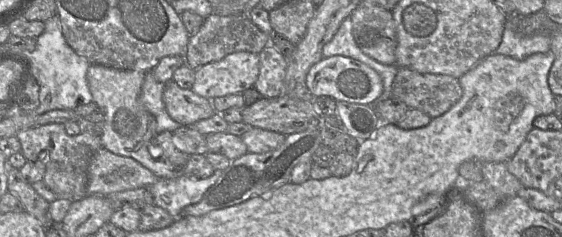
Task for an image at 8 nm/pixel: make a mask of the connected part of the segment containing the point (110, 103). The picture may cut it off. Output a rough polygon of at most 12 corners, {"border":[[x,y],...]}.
{"border":[[91,64],[102,147],[163,179],[184,170],[150,151],[155,117],[140,102],[146,72]]}

